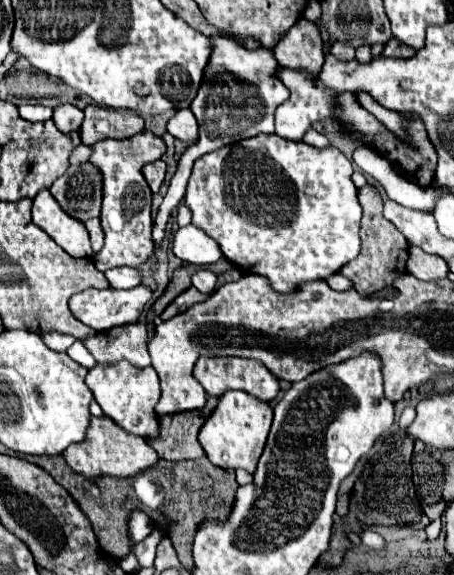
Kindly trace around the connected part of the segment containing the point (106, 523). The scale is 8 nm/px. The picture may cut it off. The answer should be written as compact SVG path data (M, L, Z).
M61 455L57 457L29 457L31 463L39 465L45 469L61 487L69 491L69 495L79 503L81 511L89 517L93 531L97 535L97 541L101 543L103 551L107 551L111 557L121 559L127 555L129 539L127 539L127 515L133 509L143 509L143 505L135 499L135 489L133 489L133 479L113 479L113 477L101 477L101 479L85 479L83 475L77 475L75 471L69 469L65 459Z

